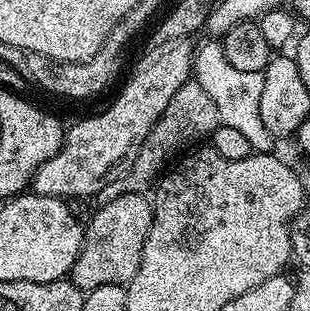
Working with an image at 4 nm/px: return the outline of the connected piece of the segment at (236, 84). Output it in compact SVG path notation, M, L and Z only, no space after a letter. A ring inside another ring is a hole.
M210 38L207 44L197 45L192 74L198 84L204 86L204 90L216 105L219 124L233 126L237 132L242 132L242 135L248 137L248 142L252 142L255 153L270 152L275 147L276 137L260 118L260 93L264 90L261 72L240 70L237 66L230 65L221 43Z

